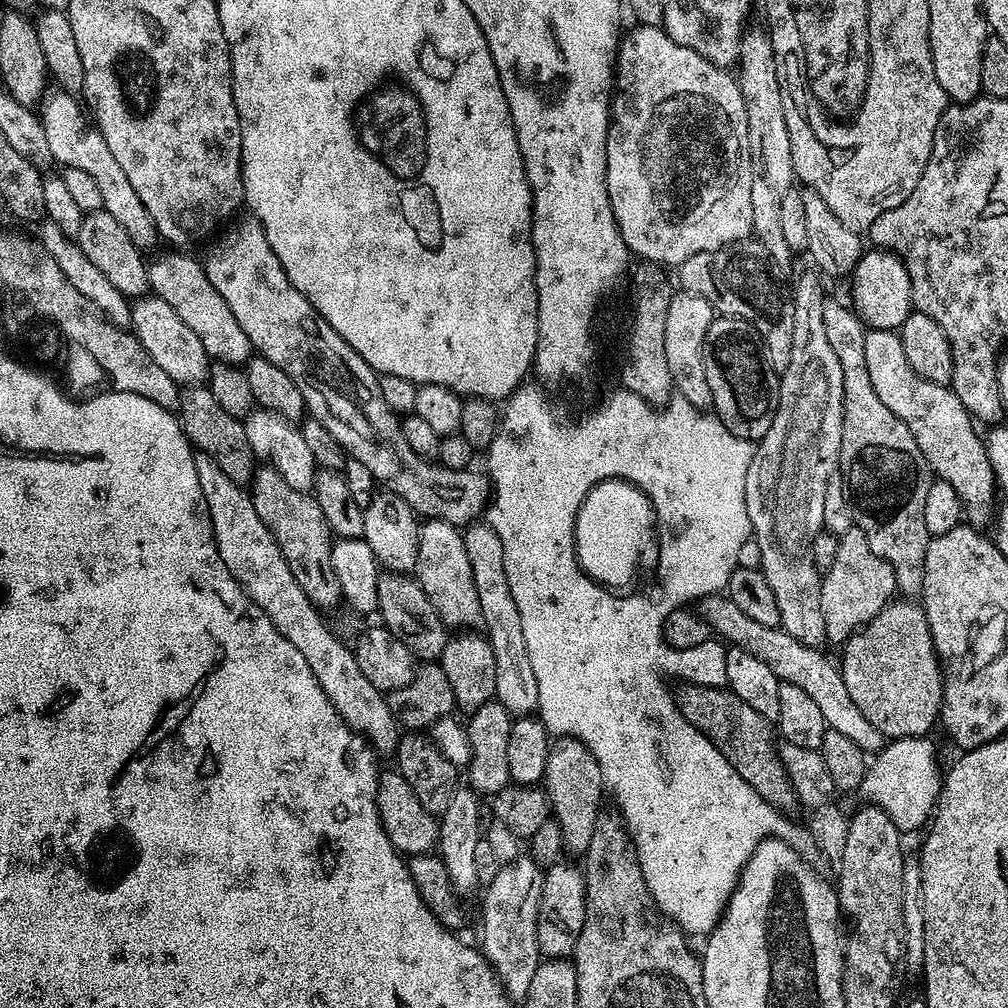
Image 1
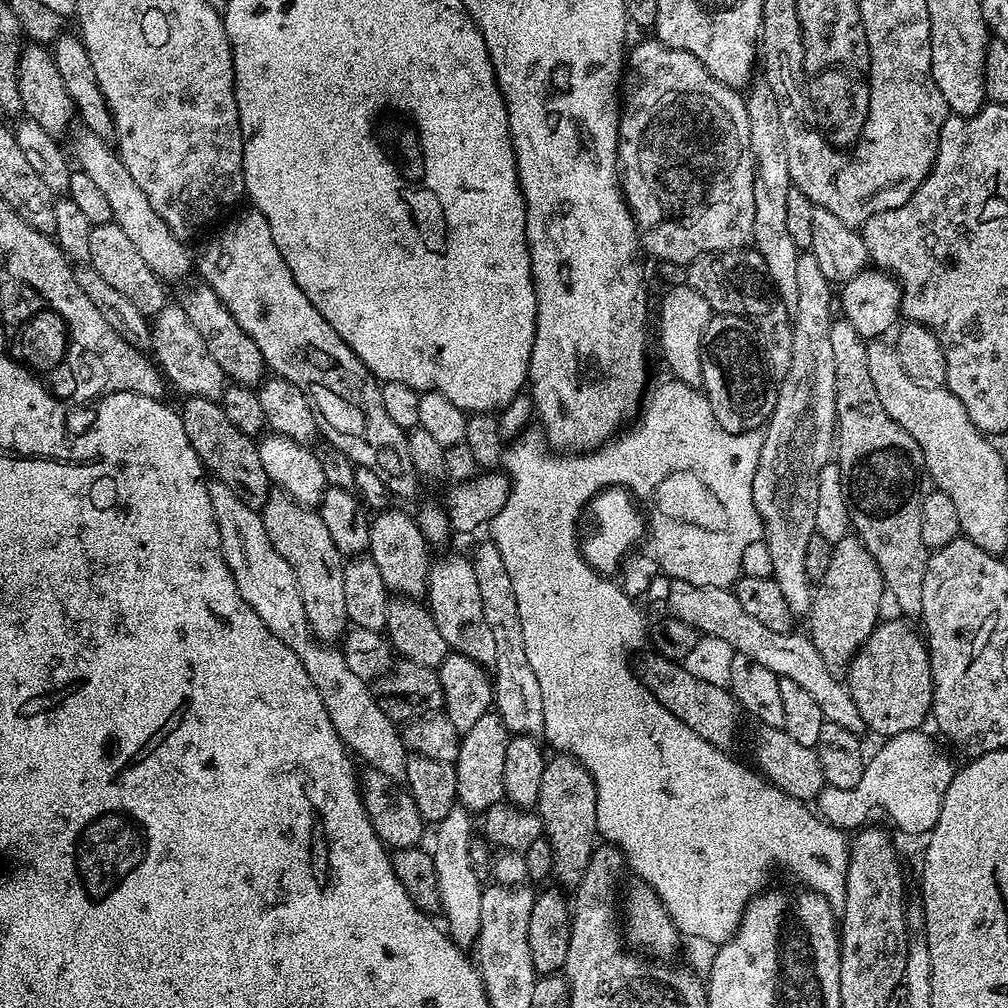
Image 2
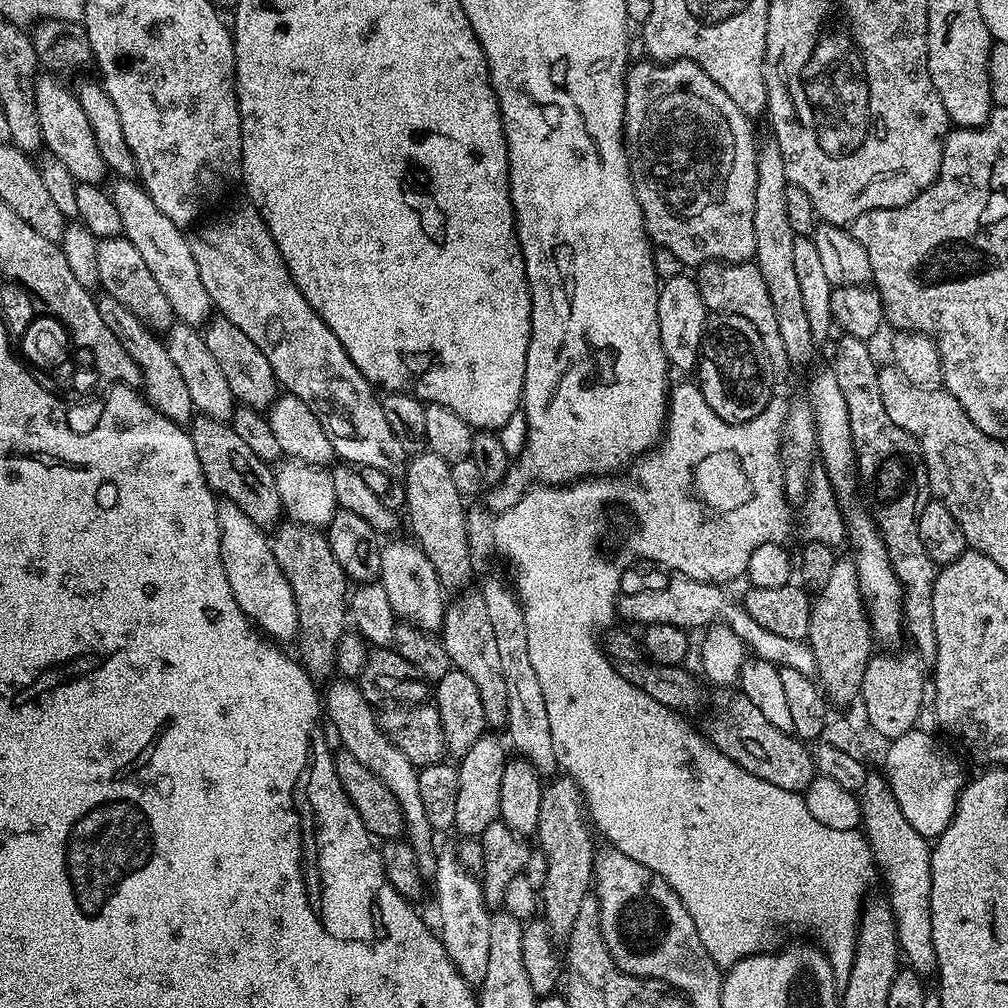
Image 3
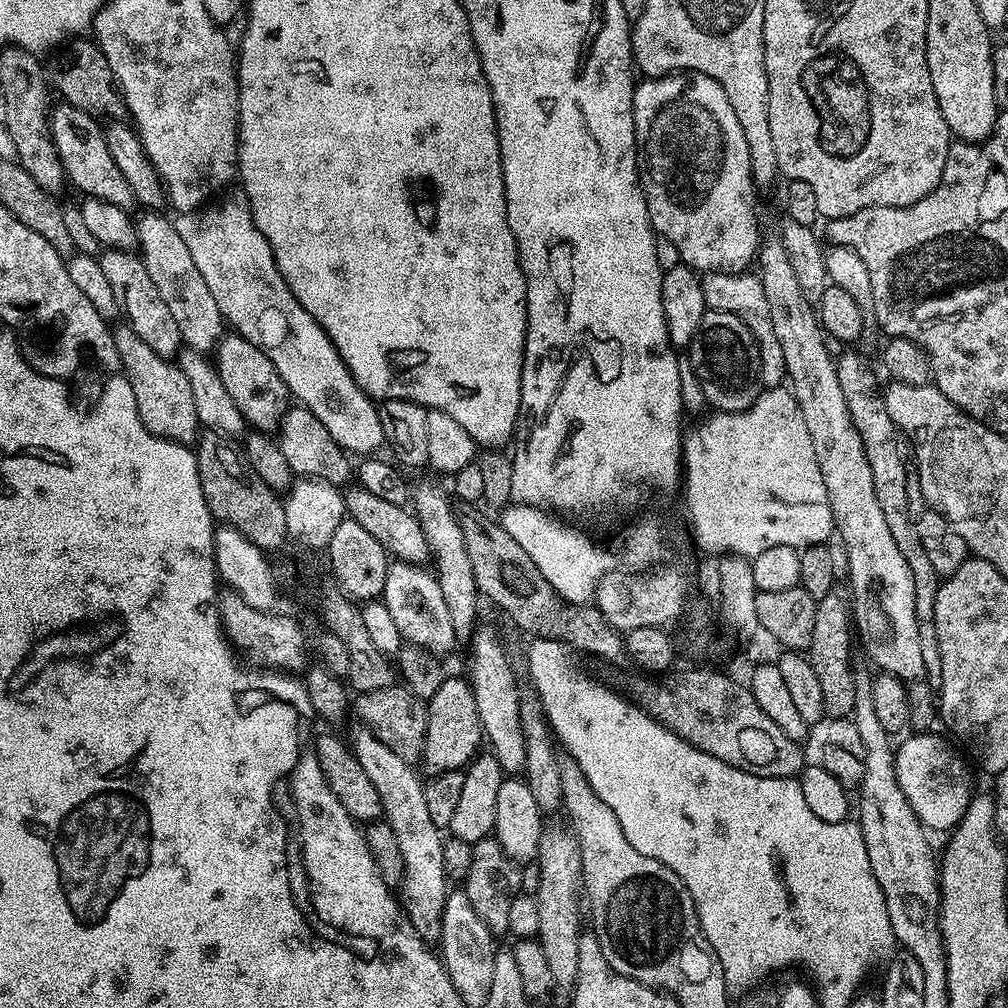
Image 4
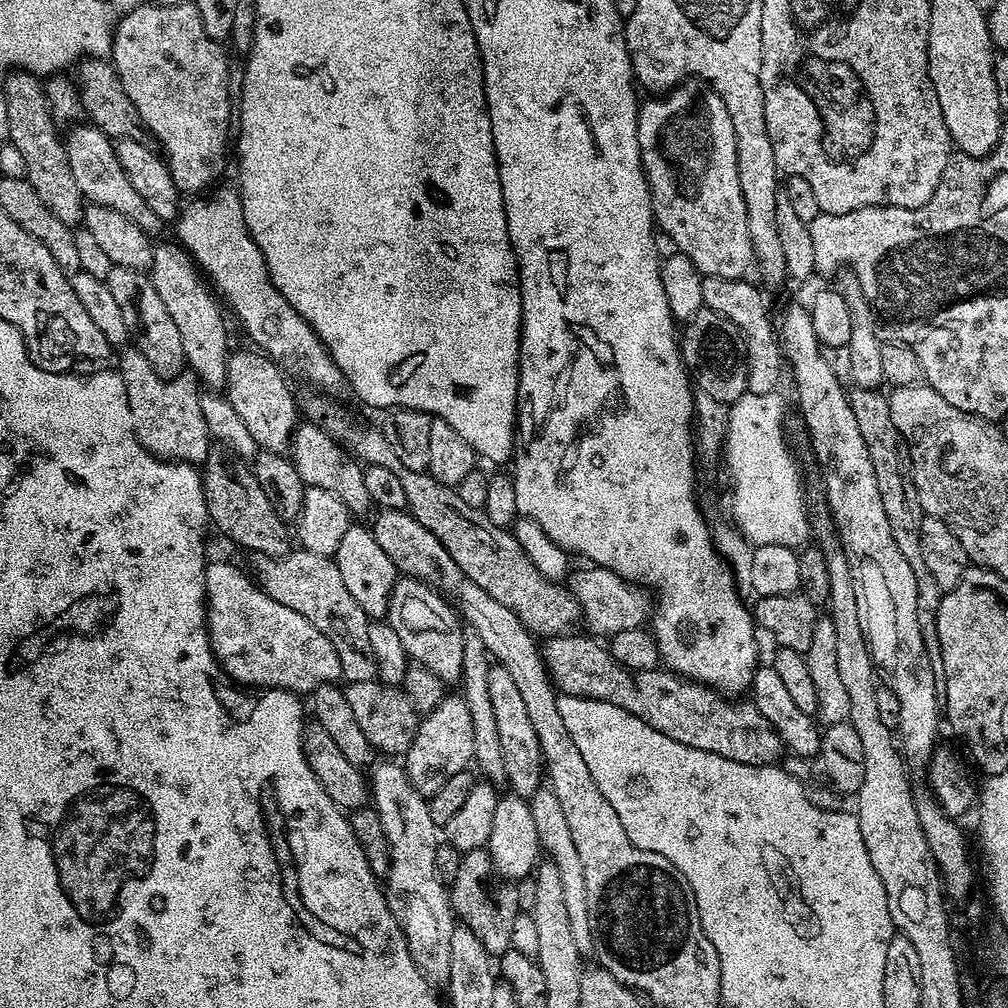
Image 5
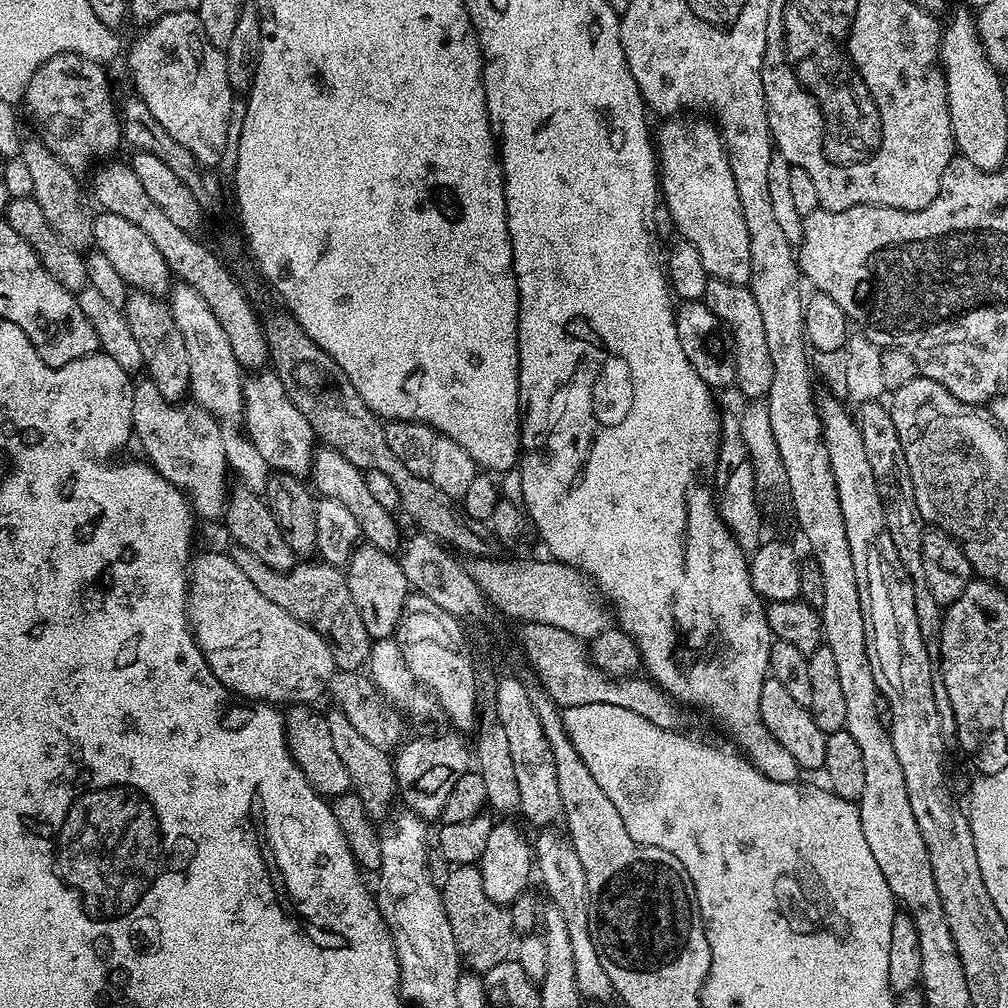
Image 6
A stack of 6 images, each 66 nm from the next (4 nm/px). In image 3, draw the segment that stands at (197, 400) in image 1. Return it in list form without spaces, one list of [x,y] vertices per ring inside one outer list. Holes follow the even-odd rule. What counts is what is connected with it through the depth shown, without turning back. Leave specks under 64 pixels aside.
[[[201,414],[193,415],[190,435],[192,452],[198,454],[200,475],[206,478],[209,489],[217,497],[234,502],[234,506],[238,506],[238,510],[242,510],[242,514],[246,514],[250,522],[265,530],[271,529],[281,519],[282,509],[278,498],[276,473],[270,464],[255,457],[246,447],[246,442],[242,442],[242,438],[234,434],[231,423],[223,420]]]

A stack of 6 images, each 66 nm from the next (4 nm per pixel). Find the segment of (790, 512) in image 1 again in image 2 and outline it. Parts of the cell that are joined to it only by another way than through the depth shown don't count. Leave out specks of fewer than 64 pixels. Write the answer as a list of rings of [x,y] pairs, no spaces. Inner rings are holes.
[[[810,250],[801,251],[796,269],[798,281],[798,302],[794,305],[792,319],[792,357],[790,370],[786,370],[786,378],[779,381],[776,390],[776,405],[772,411],[763,433],[764,445],[758,460],[752,483],[754,506],[764,523],[766,546],[770,546],[773,580],[778,582],[782,594],[786,598],[786,606],[790,606],[793,617],[807,617],[812,610],[812,593],[814,581],[806,572],[806,548],[816,530],[816,511],[820,505],[820,476],[824,467],[833,459],[836,442],[836,363],[834,349],[830,347],[830,330],[834,319],[834,288],[822,274],[822,266],[818,266],[818,258]]]

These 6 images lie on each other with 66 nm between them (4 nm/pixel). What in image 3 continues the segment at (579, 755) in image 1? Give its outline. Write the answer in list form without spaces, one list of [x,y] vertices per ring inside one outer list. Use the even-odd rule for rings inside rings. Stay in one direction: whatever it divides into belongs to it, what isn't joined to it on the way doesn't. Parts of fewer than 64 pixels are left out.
[[[560,774],[549,779],[543,785],[542,806],[538,806],[538,826],[535,830],[535,839],[540,839],[539,851],[546,858],[546,882],[542,886],[542,919],[548,923],[548,929],[553,937],[566,938],[574,926],[574,917],[582,906],[582,898],[589,895],[593,887],[592,862],[594,847],[592,848],[593,829],[590,827],[589,817],[586,815],[586,799],[579,785],[567,775]]]

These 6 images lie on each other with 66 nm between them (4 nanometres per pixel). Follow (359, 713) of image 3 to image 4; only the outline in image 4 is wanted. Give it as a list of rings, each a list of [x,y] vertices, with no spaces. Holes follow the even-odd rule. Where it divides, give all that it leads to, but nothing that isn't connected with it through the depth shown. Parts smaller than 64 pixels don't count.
[[[357,727],[350,739],[352,753],[362,762],[362,770],[370,777],[370,782],[378,790],[384,806],[383,819],[394,830],[398,846],[402,849],[404,882],[398,889],[404,912],[416,928],[416,933],[425,941],[432,942],[440,935],[442,910],[450,891],[448,876],[444,873],[444,840],[442,829],[434,826],[426,807],[425,785],[416,777],[416,768],[402,762],[386,742],[382,742],[369,728]]]

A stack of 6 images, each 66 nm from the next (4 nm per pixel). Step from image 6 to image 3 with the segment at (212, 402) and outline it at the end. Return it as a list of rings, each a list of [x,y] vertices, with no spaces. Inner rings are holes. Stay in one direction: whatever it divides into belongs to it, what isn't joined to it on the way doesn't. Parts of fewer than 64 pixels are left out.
[[[132,178],[113,181],[110,195],[122,218],[122,235],[138,246],[138,254],[142,254],[150,274],[154,274],[158,287],[170,302],[173,317],[184,324],[203,325],[213,315],[214,309],[210,294],[206,294],[206,286],[202,286],[202,278],[198,275],[198,262],[194,262],[192,242],[185,229],[170,222],[170,218],[154,206],[154,198],[150,198],[143,184]]]

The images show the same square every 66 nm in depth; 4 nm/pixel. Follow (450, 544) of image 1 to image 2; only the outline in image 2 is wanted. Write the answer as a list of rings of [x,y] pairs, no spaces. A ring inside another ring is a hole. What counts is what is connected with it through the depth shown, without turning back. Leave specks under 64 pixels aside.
[[[446,556],[431,563],[428,573],[426,603],[434,622],[441,631],[449,649],[463,654],[482,665],[492,666],[495,662],[495,641],[482,611],[478,578],[474,575],[471,561],[467,557]]]

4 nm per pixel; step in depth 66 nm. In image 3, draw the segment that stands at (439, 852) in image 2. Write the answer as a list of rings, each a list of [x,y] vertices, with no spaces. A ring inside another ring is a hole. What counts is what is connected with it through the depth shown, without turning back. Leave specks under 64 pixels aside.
[[[452,852],[436,856],[435,876],[436,912],[440,915],[438,939],[465,984],[479,986],[482,978],[486,978],[486,965],[490,958],[490,922],[493,918],[489,905],[484,903],[481,881],[477,877],[475,880]]]

